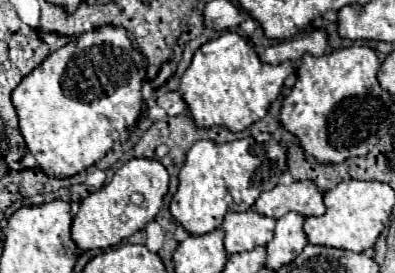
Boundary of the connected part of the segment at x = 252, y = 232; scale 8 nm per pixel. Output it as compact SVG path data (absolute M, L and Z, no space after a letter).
M229 212L223 220L227 256L265 246L273 238L275 220L255 212Z

